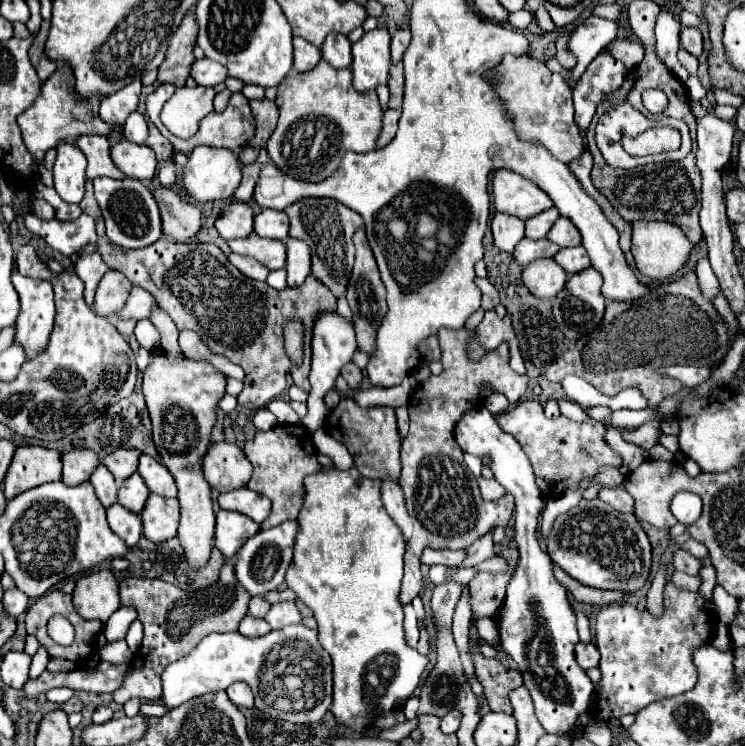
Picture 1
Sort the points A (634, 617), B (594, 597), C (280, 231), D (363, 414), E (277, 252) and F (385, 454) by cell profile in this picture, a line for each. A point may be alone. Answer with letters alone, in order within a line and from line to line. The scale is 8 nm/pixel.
A
B
C
D F
E

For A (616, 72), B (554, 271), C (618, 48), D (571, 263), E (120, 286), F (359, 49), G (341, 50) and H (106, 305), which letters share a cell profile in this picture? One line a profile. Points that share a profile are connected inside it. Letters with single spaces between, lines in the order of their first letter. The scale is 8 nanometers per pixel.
A
B
C
D
E H
F
G

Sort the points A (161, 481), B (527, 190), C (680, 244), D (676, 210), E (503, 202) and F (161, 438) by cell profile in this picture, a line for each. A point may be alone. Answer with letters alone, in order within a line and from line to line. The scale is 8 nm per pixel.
A
B E
C
D
F

